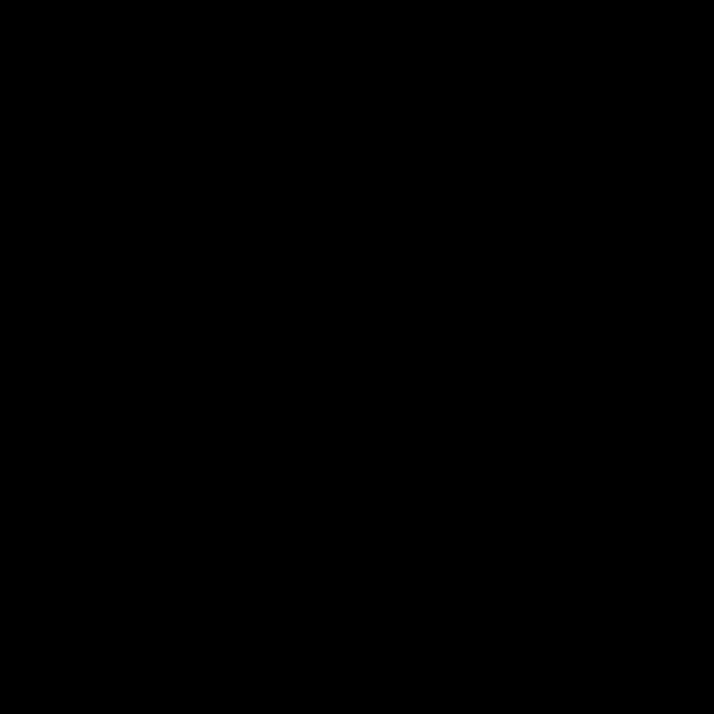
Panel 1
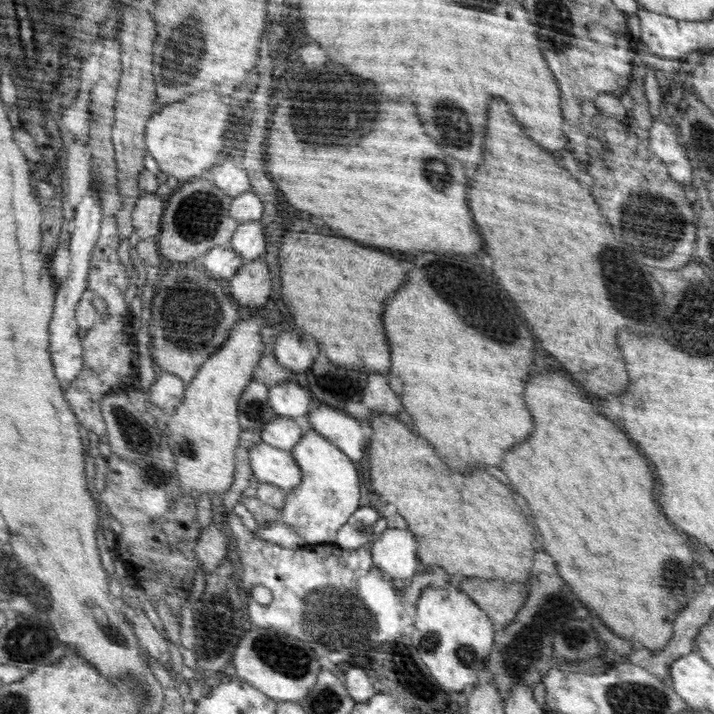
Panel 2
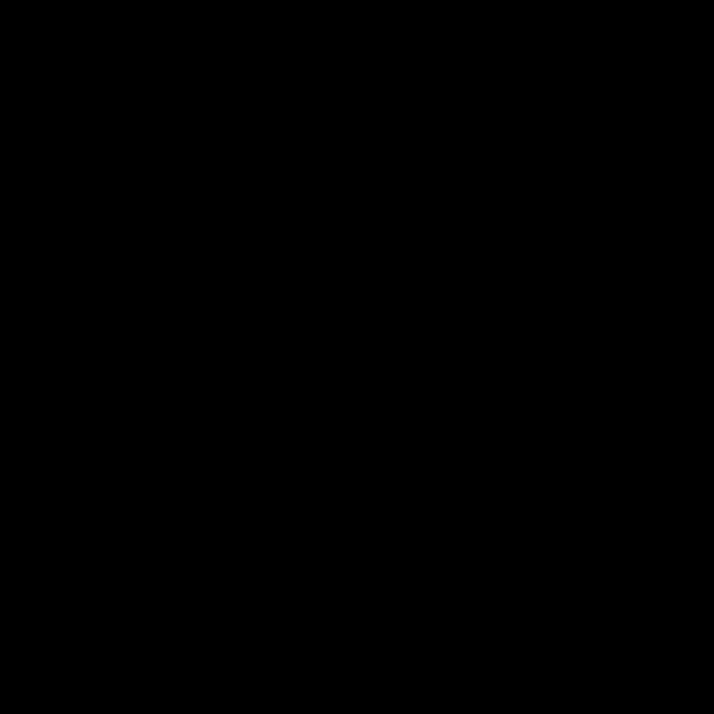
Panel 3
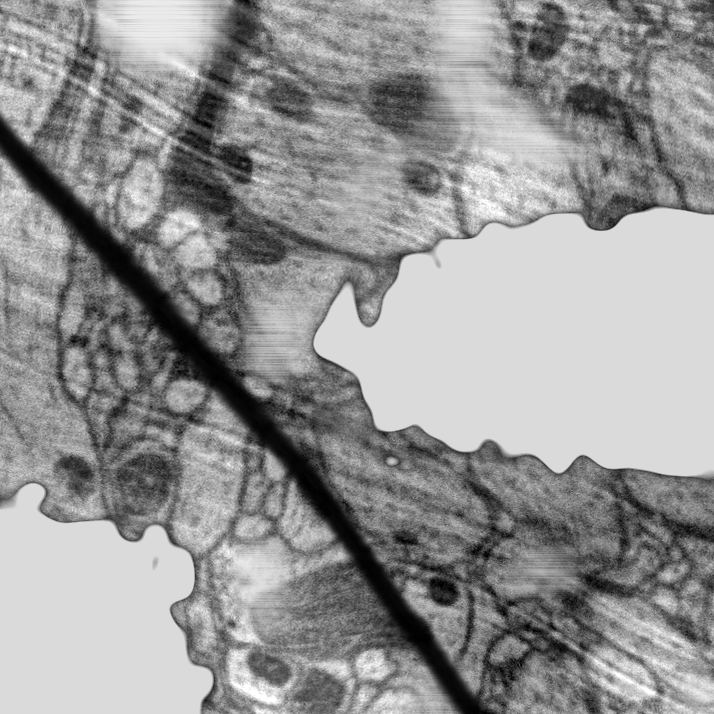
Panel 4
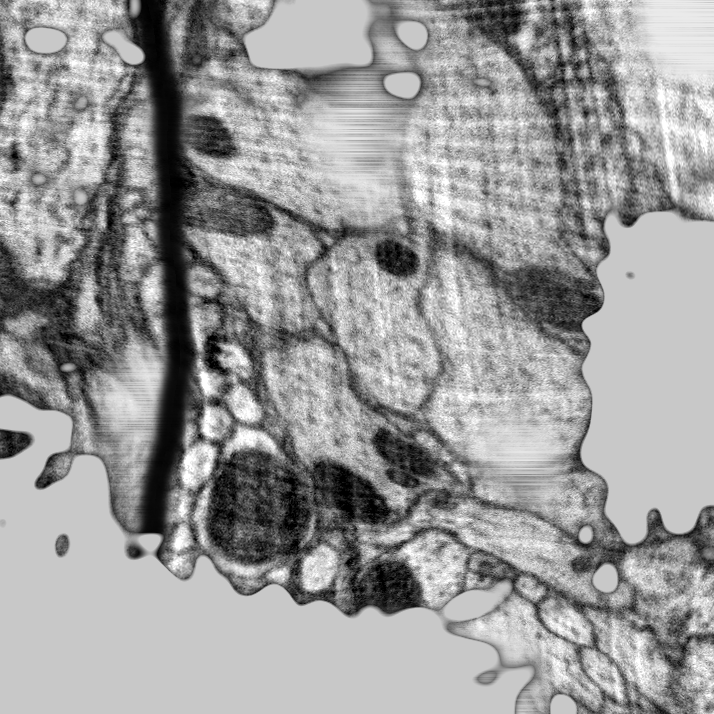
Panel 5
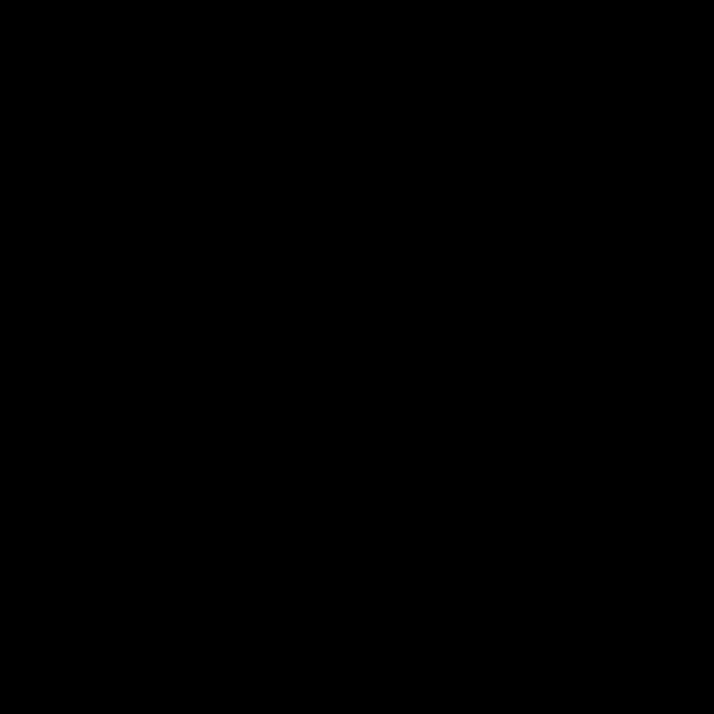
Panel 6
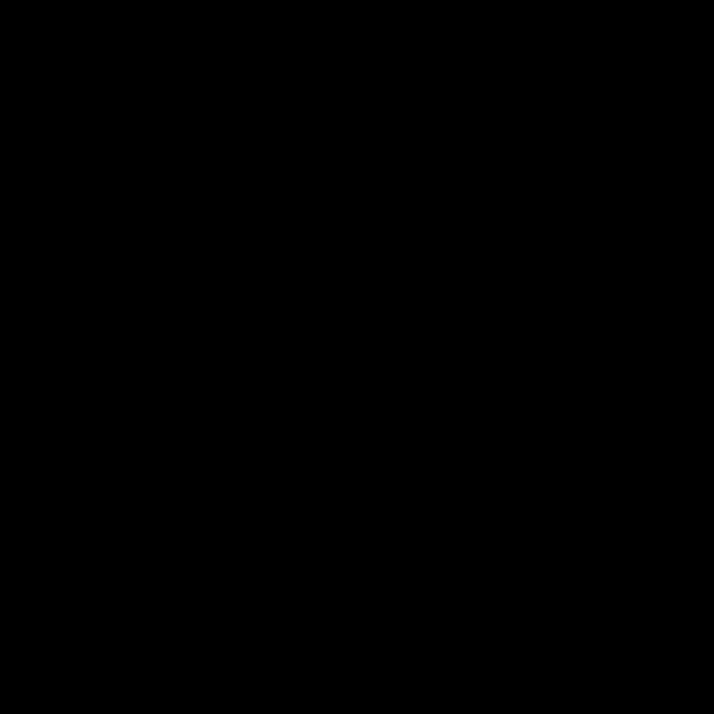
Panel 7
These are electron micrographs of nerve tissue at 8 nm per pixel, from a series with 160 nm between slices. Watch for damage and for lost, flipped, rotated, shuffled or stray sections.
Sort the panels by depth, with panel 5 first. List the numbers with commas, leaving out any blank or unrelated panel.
5, 4, 2

